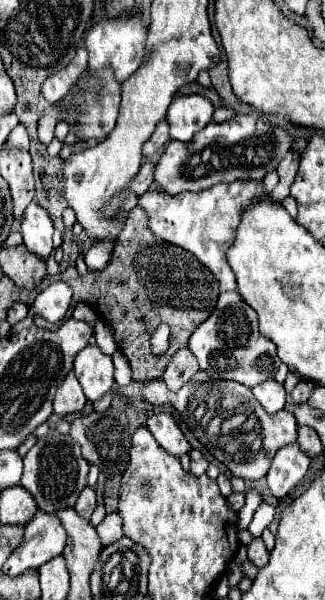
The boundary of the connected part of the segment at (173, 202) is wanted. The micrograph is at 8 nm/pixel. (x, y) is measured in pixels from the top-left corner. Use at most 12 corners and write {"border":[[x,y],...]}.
{"border":[[261,181],[199,193],[147,191],[153,235],[191,251],[221,291],[235,291],[225,253]]}

